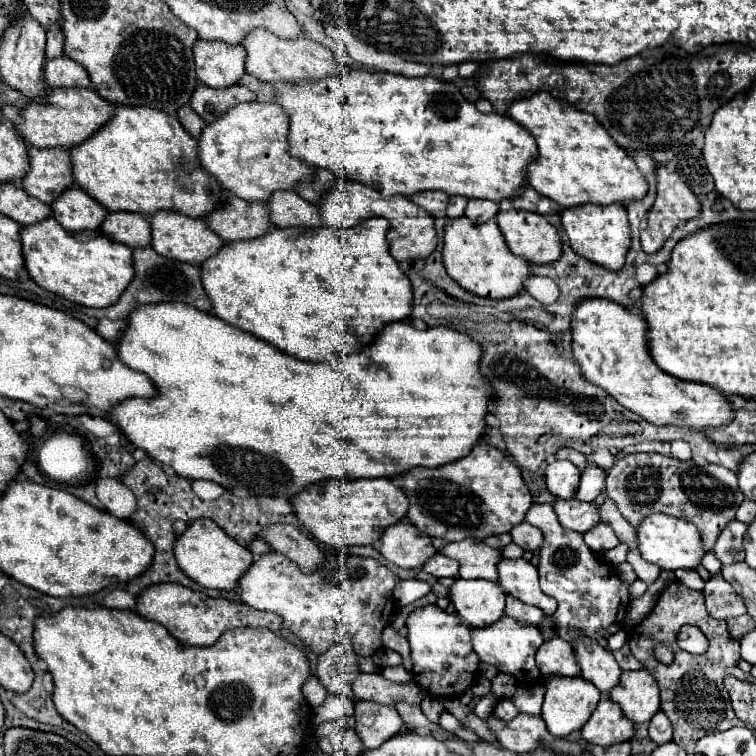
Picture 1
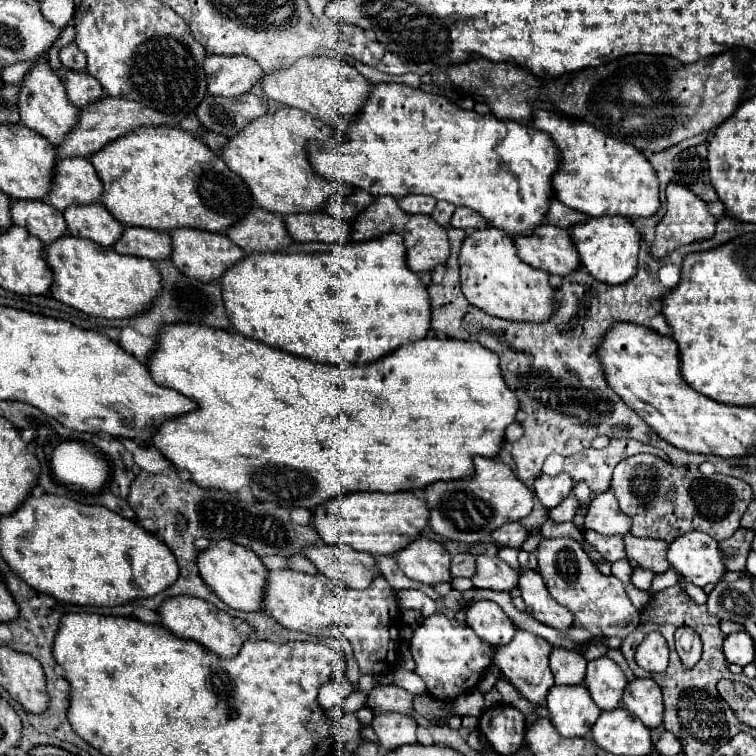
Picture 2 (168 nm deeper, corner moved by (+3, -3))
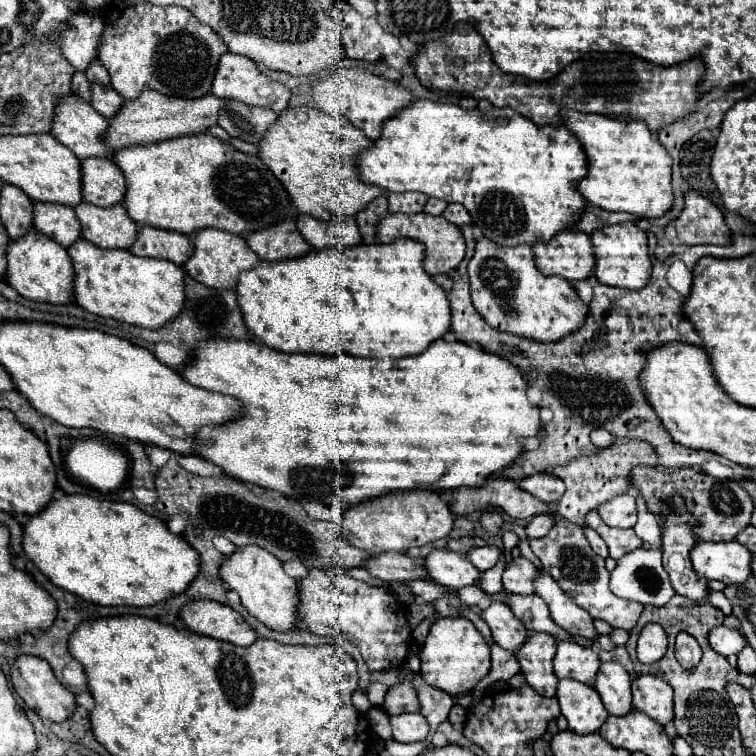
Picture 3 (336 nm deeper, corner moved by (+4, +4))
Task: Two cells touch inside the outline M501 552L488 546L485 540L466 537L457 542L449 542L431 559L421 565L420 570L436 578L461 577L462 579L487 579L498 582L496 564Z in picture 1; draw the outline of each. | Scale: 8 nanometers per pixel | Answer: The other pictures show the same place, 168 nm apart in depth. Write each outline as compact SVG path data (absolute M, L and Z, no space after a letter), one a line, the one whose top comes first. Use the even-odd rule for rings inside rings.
M466 537L462 541L449 542L437 553L458 562L459 577L462 579L487 579L498 582L496 564L501 559L501 552L488 546L485 540Z
M441 553L434 554L431 559L426 560L425 564L421 565L421 571L433 575L436 578L445 577L458 577L459 576L459 566L458 562L450 557L445 557Z

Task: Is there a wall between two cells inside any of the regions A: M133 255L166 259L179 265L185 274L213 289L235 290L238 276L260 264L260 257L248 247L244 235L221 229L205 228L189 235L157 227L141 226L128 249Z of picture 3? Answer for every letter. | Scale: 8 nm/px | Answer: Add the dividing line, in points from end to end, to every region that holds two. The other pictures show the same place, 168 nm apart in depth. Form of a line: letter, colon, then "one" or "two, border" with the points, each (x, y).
A: two, border (188, 235), (192, 251), (182, 267)

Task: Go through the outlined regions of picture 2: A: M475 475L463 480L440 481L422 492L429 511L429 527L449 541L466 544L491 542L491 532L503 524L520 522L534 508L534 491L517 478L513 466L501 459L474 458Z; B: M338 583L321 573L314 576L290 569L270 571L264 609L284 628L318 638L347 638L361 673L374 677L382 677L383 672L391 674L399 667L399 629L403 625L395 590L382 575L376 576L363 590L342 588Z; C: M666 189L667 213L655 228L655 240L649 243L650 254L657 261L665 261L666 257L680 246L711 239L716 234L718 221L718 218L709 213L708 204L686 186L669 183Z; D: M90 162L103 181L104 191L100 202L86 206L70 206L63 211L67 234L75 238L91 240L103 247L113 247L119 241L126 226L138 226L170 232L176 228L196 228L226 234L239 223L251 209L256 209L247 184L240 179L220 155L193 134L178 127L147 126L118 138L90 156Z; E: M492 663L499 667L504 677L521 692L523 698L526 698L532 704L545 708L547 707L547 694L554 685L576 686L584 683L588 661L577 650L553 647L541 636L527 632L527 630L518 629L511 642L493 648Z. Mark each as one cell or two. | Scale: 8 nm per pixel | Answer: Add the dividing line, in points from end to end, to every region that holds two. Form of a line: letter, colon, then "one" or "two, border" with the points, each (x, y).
A: one
B: one
C: one
D: two, border (99, 202), (111, 214), (125, 226)
E: two, border (554, 647), (549, 655), (549, 668), (555, 684)

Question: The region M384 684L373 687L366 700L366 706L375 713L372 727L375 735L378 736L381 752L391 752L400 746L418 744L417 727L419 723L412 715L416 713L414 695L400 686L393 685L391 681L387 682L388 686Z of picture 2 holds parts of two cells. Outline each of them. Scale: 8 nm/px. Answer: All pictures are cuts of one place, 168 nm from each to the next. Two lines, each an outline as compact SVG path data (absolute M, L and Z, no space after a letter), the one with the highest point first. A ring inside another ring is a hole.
M391 681L388 686L381 683L370 690L367 695L366 706L374 713L398 712L412 715L416 713L414 707L414 695L404 690L400 686L393 685Z
M398 712L375 713L372 727L378 736L381 752L391 752L400 746L418 744L418 724L413 715Z

